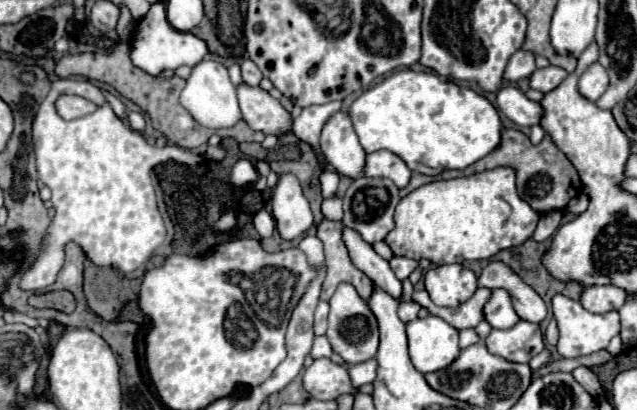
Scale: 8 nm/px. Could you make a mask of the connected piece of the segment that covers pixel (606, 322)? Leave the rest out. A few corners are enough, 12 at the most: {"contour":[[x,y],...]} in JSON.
{"contour":[[565,295],[553,297],[557,351],[601,351],[621,329],[617,311],[597,315]]}

